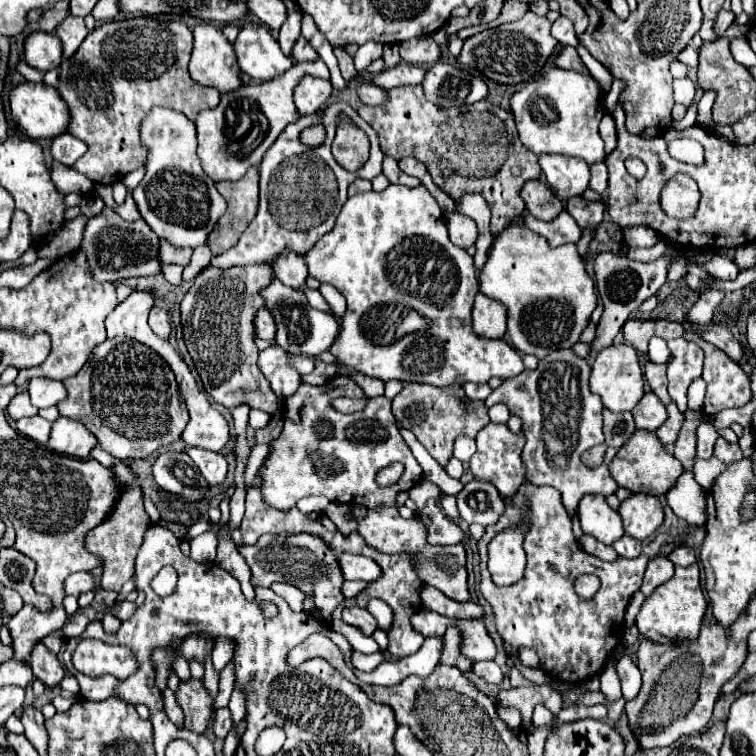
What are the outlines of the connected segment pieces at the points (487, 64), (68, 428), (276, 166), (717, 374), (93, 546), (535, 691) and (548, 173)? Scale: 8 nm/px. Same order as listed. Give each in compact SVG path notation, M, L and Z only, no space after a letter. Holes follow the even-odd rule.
M527 10L525 16L517 22L501 24L499 28L485 30L485 32L465 40L461 56L457 60L465 68L471 66L471 70L479 70L487 78L501 82L501 84L525 82L525 80L533 78L537 72L541 72L547 58L553 54L555 46L559 44L551 36L549 28L551 28L551 22L545 16L537 16L535 12Z
M59 418L53 424L47 446L57 454L87 460L91 450L97 446L97 438L89 430L85 430L81 422L73 422L73 418Z
M345 102L329 104L321 114L313 116L301 116L297 122L289 124L277 138L277 142L265 152L265 158L259 164L259 210L249 228L243 232L237 246L227 250L225 254L219 254L211 260L211 266L215 268L229 268L229 266L245 266L245 264L271 264L279 254L285 250L291 250L299 256L307 254L317 240L331 232L335 226L335 220L347 200L347 186L355 178L367 178L373 180L381 174L381 162L383 152L379 148L379 140L375 130L359 118L359 114ZM339 114L345 114L353 120L357 128L361 128L371 142L371 156L365 162L365 166L359 172L347 172L341 168L333 154L331 154L331 142L335 138L335 130L339 124ZM321 122L325 126L325 140L323 144L315 148L307 148L299 136L305 128L315 126Z
M692 335L691 338L703 348L703 380L707 382L705 406L703 412L713 416L725 408L739 408L751 400L751 382L745 370L731 360L725 352L709 346L701 337Z
M117 462L113 472L125 486L123 498L119 498L113 514L109 514L109 518L103 522L103 526L97 526L87 534L87 548L103 558L101 588L121 592L121 586L133 576L135 556L137 556L137 550L139 550L139 546L143 542L145 530L149 528L149 516L143 510L143 492L141 492L141 488L137 484L137 478L133 476L133 470L129 466L125 466L123 462Z
M531 684L513 688L513 690L501 690L499 696L497 696L497 704L499 706L519 708L521 716L523 716L523 724L529 724L531 712L533 712L533 708L537 704L543 704L553 714L559 714L559 710L561 710L561 694L547 685Z
M547 154L539 158L539 166L559 198L581 196L589 188L589 164L581 158Z

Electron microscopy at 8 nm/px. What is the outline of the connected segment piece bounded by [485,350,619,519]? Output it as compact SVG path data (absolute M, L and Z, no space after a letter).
M555 350L553 354L539 360L535 370L523 370L515 378L503 380L503 384L491 392L485 406L503 402L511 414L521 418L521 430L525 434L523 464L525 484L553 486L561 492L561 502L569 514L575 516L577 502L583 494L615 494L617 482L609 474L609 464L617 450L607 450L605 460L599 468L587 468L581 462L581 454L597 444L603 444L603 420L601 400L589 392L589 362L573 354L573 350Z

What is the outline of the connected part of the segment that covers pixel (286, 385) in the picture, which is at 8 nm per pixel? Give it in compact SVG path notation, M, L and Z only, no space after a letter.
M271 346L259 354L258 366L283 404L285 398L295 393L301 384L300 374L290 365L287 352L279 346Z

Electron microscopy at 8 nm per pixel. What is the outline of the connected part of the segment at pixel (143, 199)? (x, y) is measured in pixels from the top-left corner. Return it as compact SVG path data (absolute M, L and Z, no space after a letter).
M155 106L141 124L141 144L149 150L145 162L145 176L131 196L139 208L139 214L149 228L171 242L173 246L197 248L205 244L209 230L217 224L225 212L225 200L217 192L215 182L207 180L201 160L197 156L197 138L193 120L171 108Z

